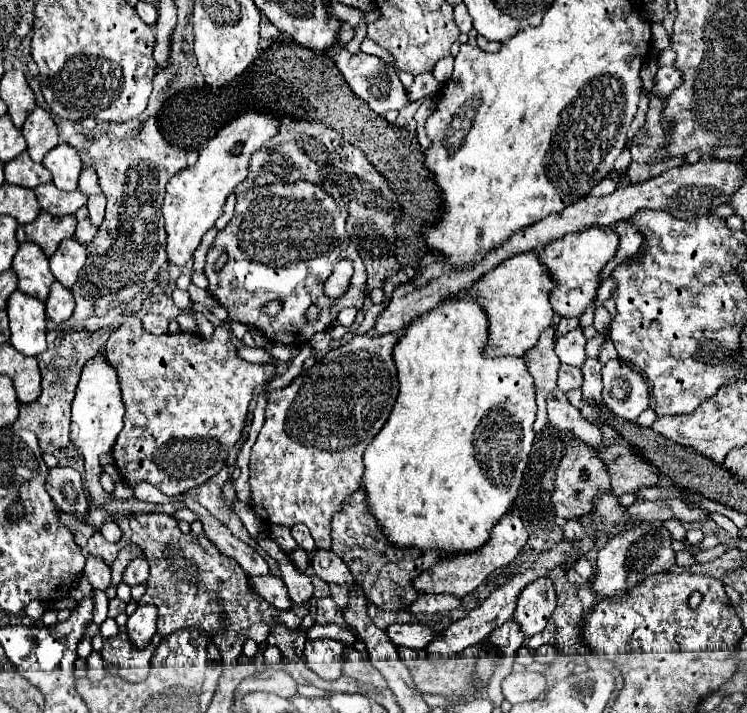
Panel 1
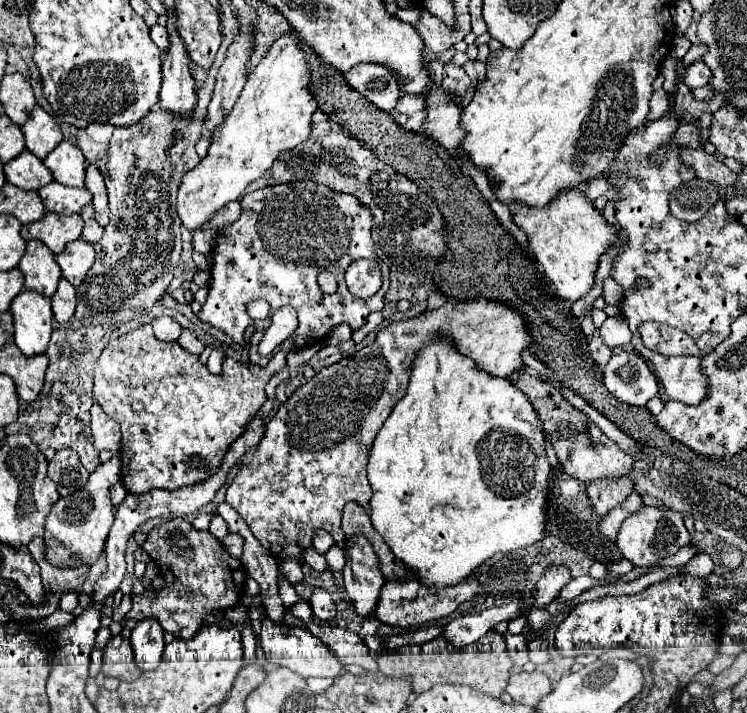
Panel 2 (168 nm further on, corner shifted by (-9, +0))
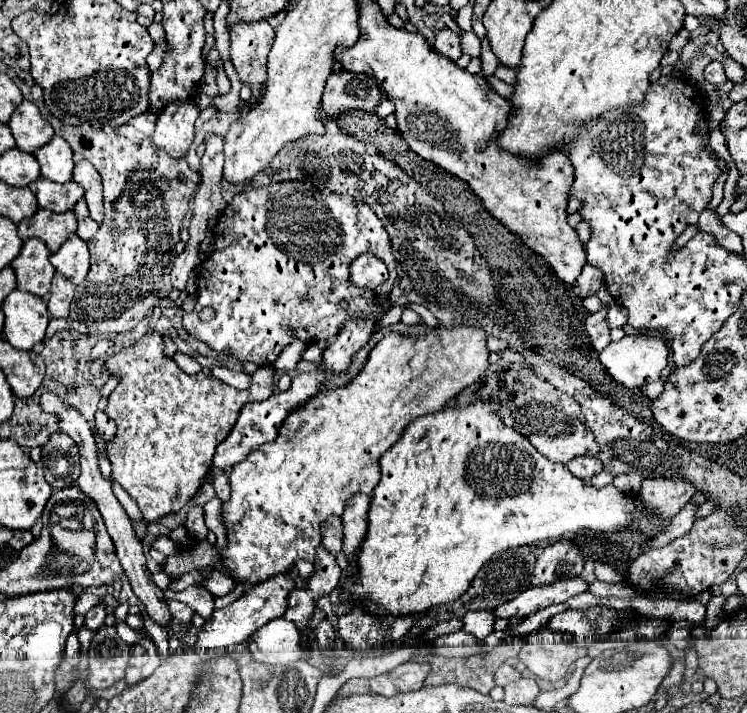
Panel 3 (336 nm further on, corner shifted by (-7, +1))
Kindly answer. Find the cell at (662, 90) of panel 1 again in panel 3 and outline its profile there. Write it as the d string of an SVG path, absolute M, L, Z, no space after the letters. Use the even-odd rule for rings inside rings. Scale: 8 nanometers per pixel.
M710 63L706 69L704 69L704 79L708 83L714 83L714 85L720 85L726 81L726 75L724 75L724 65L722 63Z

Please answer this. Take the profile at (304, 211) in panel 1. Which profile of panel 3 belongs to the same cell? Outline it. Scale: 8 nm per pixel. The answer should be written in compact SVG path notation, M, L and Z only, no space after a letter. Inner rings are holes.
M282 181L260 189L246 189L226 205L212 233L214 253L200 265L198 303L192 313L184 313L184 329L208 343L214 351L234 355L240 361L252 361L260 367L272 365L280 351L292 341L288 327L296 329L296 337L300 341L310 343L324 339L332 343L340 329L344 329L346 319L354 315L380 317L384 313L378 299L388 297L392 291L392 283L396 279L396 261L390 253L390 241L382 221L376 217L370 205L354 197L338 195L330 189L318 189L312 183L302 181ZM362 253L376 255L390 271L388 281L376 291L352 287L348 281L348 265ZM340 299L348 301L348 311L338 309ZM202 307L214 307L216 317L208 323L200 321L198 311Z

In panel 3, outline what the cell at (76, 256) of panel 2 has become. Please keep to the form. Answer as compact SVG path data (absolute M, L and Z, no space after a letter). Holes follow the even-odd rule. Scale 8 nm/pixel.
M72 235L56 253L50 255L50 263L74 285L82 283L90 269L90 255L86 241L82 241L78 235Z

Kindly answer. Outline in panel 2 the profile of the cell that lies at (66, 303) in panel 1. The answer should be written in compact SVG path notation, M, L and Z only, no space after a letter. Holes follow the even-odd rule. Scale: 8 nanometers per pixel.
M60 278L58 290L52 296L52 312L54 312L54 318L60 324L62 322L68 322L74 316L74 308L76 308L76 288L66 278Z

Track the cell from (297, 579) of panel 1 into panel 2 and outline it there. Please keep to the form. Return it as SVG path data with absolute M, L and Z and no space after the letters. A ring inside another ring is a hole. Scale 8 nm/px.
M314 588L310 608L312 608L314 616L324 622L332 622L336 618L336 606L324 588Z

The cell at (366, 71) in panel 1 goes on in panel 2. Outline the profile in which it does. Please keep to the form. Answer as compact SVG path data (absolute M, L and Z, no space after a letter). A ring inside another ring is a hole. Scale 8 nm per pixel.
M358 64L344 74L346 84L384 112L392 112L402 90L390 70L380 64Z

